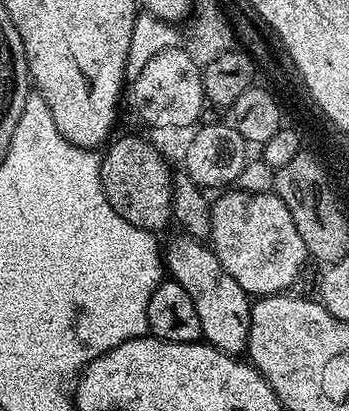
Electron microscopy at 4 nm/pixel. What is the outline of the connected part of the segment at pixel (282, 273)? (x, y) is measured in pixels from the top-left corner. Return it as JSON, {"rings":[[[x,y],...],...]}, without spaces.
{"rings":[[[230,189],[221,192],[217,200],[214,199],[211,204],[211,231],[210,231],[210,245],[214,250],[214,254],[220,259],[221,266],[224,267],[225,271],[235,279],[236,283],[243,287],[246,293],[254,297],[259,296],[270,296],[274,293],[281,293],[289,290],[290,285],[297,279],[305,261],[308,261],[309,253],[304,247],[304,239],[301,238],[300,233],[296,229],[296,223],[292,220],[292,215],[288,212],[288,207],[282,199],[274,192],[269,193],[252,193],[244,192],[239,189]]]}

